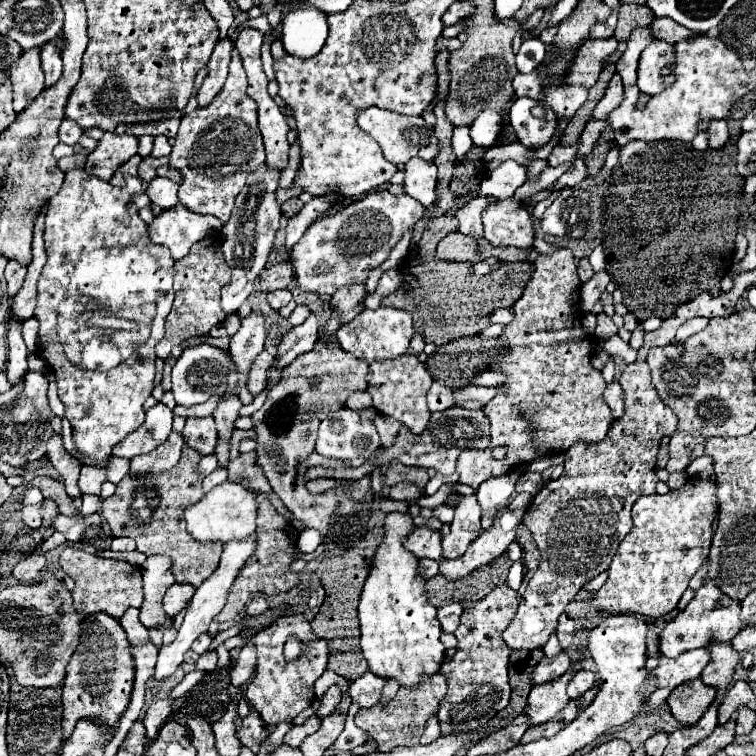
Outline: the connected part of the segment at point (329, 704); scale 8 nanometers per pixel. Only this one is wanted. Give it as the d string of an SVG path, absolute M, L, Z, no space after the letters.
M331 685L331 687L325 691L323 699L321 699L321 707L319 707L317 715L319 715L319 717L327 717L329 713L335 711L335 707L339 705L339 701L341 701L341 687L339 687L339 685Z

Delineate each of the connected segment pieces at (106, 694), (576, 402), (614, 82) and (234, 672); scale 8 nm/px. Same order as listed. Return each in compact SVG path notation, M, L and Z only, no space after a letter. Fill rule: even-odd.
M107 613L85 617L81 623L79 645L67 665L67 675L63 681L63 739L71 735L75 723L83 717L95 717L113 727L129 705L133 677L135 661L131 657L129 641L119 621L115 621L115 617L107 617Z
M557 247L551 255L539 255L533 265L535 271L531 275L531 281L527 283L519 301L515 301L515 305L511 307L513 321L505 325L503 333L497 337L501 347L491 357L491 365L487 365L487 369L499 371L507 377L499 385L499 393L485 405L485 415L489 417L491 425L489 447L465 449L457 457L459 483L469 485L473 489L477 489L485 479L505 475L513 469L519 469L519 465L531 463L537 457L565 453L577 441L599 443L603 441L613 423L611 409L603 401L603 391L607 385L601 377L601 371L591 365L591 359L595 355L595 339L585 335L585 331L581 329L583 313L577 303L581 281L577 277L573 253L565 247ZM497 447L507 447L507 455L503 459L493 457L493 451Z
M615 73L607 85L607 91L605 95L601 97L601 101L595 105L593 109L593 117L595 119L605 119L619 103L623 101L623 83L621 83L621 77Z
M249 641L237 655L237 663L231 668L231 683L243 685L255 671L255 645Z

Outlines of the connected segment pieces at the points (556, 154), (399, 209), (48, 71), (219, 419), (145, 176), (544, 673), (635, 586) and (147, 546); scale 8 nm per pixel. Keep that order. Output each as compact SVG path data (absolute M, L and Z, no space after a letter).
M581 141L579 143L575 143L573 147L569 145L569 147L565 147L565 145L557 145L555 149L553 149L553 153L549 155L549 163L553 165L553 167L557 167L557 165L561 165L561 163L569 163L569 161L573 161L577 155L571 155L571 153L579 153L579 145L581 145Z
M387 189L369 193L367 197L343 205L335 213L327 213L317 219L303 233L301 241L289 251L289 263L293 265L295 285L301 291L317 295L333 295L337 289L349 285L361 285L369 279L369 273L377 269L399 243L405 231L421 219L425 207L409 195L393 195Z
M43 43L39 47L39 59L41 59L41 69L45 73L45 85L51 87L57 83L57 79L61 77L63 65L61 65L61 51L59 47L55 47L53 43Z
M227 393L213 411L213 419L219 431L219 443L217 443L215 453L221 467L227 467L229 463L229 439L233 433L233 423L239 417L239 409L241 409L239 397L235 393Z
M147 157L147 159L143 159L141 165L139 165L139 177L143 181L151 181L155 177L155 169L161 167L161 165L167 165L167 161L169 161L169 157L157 157L157 159Z
M561 651L561 653L555 655L555 657L543 657L543 659L533 667L533 671L531 671L531 681L533 681L535 685L553 681L553 679L557 679L559 675L563 675L569 667L571 667L571 659L567 657L565 651Z
M689 477L677 491L639 497L633 505L633 529L621 541L609 567L609 579L595 593L593 605L607 613L641 613L649 617L673 611L689 579L709 555L715 509L715 483L699 477Z
M185 445L179 463L173 469L139 477L125 475L117 485L117 491L109 499L103 499L101 505L101 515L109 523L115 537L135 539L137 551L145 555L171 557L171 573L175 573L175 581L189 583L193 587L199 587L215 571L223 551L221 543L199 543L185 529L185 509L205 495L201 489L203 475L197 471L199 459L201 453Z

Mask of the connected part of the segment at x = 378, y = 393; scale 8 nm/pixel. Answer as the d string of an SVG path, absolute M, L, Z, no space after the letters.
M405 353L403 357L397 357L394 360L374 362L370 365L367 379L369 379L367 391L371 393L373 407L379 413L401 421L413 433L423 433L423 429L427 427L429 417L431 417L431 413L427 409L427 403L425 403L425 393L431 387L433 379L431 379L431 375L427 373L427 369L425 369L425 365L421 361L417 365L417 357L415 355Z

